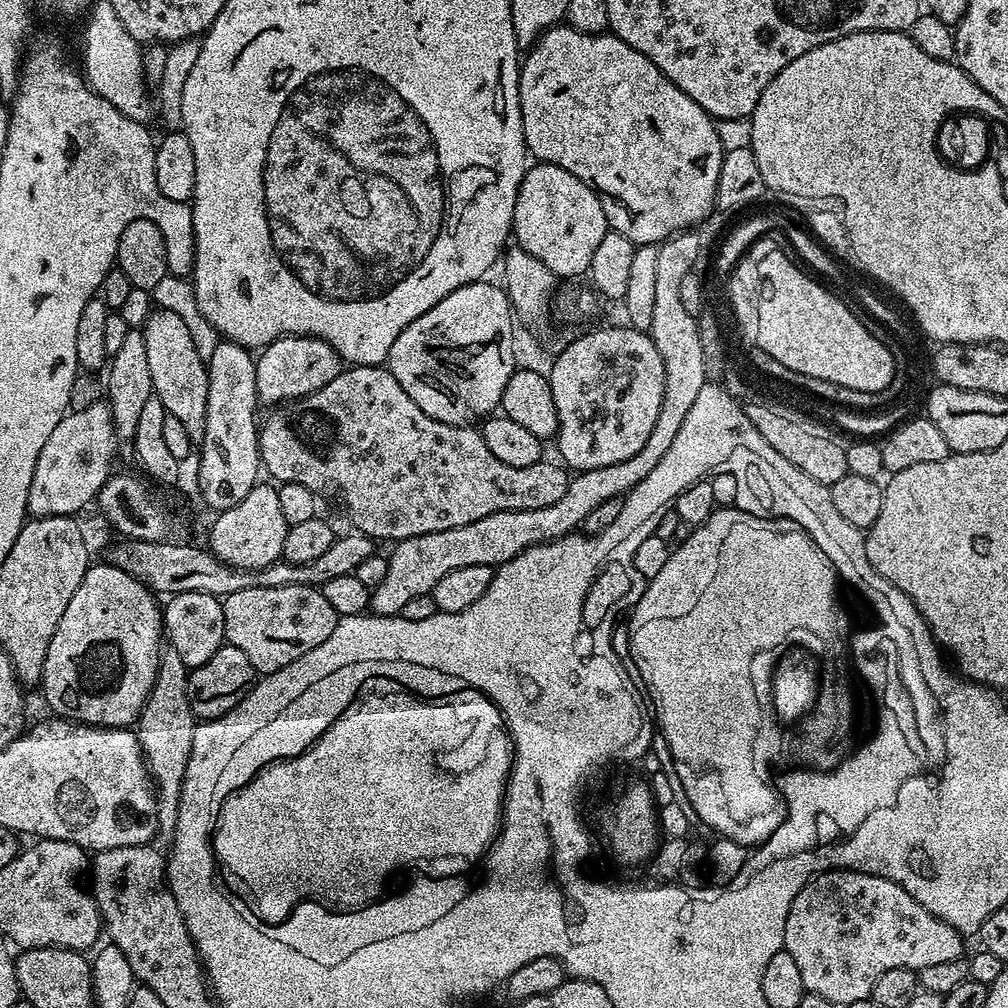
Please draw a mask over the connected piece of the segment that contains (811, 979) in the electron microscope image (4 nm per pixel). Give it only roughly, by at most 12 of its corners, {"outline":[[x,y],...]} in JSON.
{"outline":[[818,873],[786,914],[805,993],[851,1006],[886,970],[965,955],[898,882]]}

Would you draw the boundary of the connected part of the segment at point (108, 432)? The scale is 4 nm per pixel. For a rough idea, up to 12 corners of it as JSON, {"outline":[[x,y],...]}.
{"outline":[[107,403],[69,411],[38,454],[28,511],[75,517],[113,475]]}

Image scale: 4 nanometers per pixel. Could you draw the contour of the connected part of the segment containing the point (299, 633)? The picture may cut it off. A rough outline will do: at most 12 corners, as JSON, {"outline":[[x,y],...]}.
{"outline":[[311,584],[223,597],[225,641],[260,674],[322,646],[338,619]]}

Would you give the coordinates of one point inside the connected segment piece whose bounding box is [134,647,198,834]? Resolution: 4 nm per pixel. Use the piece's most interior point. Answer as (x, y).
(166, 726)

